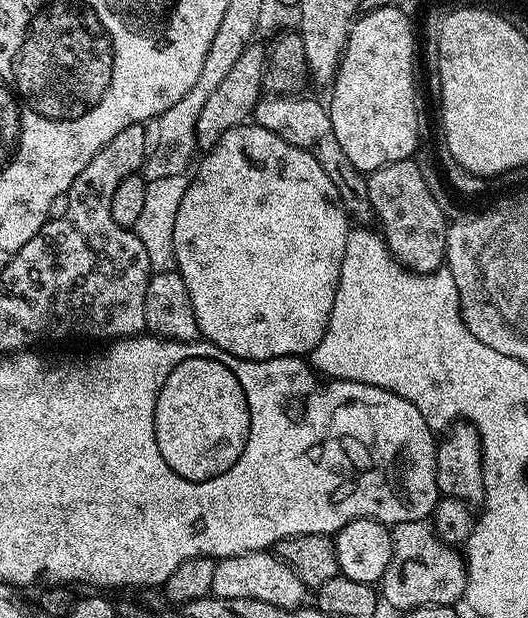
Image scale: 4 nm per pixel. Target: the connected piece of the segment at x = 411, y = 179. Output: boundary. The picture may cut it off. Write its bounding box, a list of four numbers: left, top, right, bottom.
[367,158,446,275]

